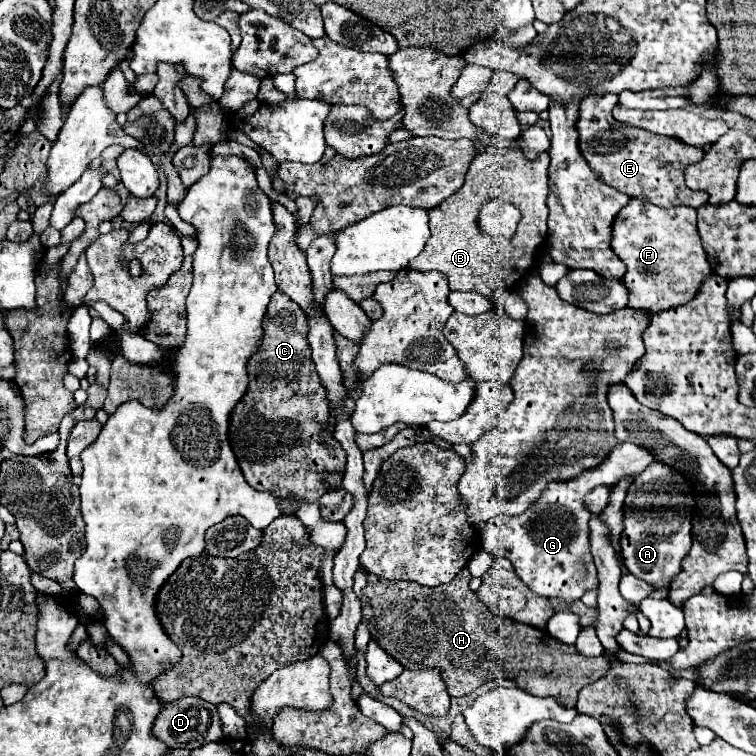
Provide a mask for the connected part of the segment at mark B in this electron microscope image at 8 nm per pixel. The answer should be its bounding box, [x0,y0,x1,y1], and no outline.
[408,148,550,304]

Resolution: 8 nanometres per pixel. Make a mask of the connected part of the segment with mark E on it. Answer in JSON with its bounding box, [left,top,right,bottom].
[576,94,708,208]

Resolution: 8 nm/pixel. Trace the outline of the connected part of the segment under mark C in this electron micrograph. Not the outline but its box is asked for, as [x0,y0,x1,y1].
[228,292,346,514]

